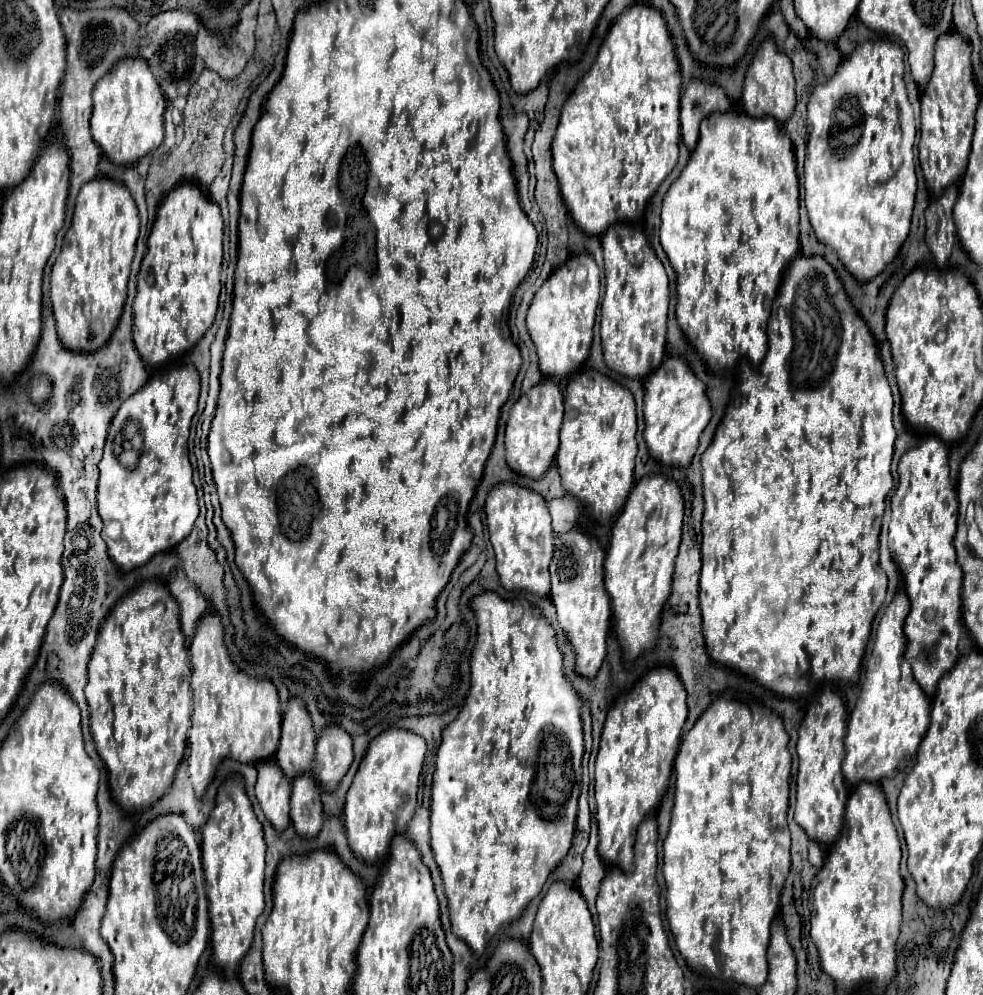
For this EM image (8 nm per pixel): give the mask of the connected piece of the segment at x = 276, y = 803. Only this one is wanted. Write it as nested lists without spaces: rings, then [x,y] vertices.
[[[275,760],[259,762],[257,772],[259,776],[255,784],[255,796],[261,804],[261,810],[277,830],[285,830],[291,822],[289,818],[289,798],[291,798],[289,778],[283,774],[283,770],[277,766]]]

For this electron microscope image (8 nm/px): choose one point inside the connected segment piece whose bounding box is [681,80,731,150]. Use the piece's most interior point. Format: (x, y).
(700, 99)

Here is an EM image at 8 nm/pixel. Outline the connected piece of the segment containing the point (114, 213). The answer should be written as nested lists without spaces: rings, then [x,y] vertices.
[[[95,178],[79,190],[73,224],[65,246],[51,270],[51,302],[57,334],[63,346],[95,352],[111,338],[127,300],[127,282],[139,236],[139,212],[127,186]]]

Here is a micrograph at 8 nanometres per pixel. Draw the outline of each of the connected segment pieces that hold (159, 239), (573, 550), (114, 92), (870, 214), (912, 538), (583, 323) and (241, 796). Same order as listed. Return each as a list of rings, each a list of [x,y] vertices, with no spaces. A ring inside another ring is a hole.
[[[191,184],[177,186],[165,196],[163,204],[157,210],[157,218],[147,242],[147,254],[137,276],[137,298],[133,304],[135,306],[133,340],[145,364],[159,366],[171,356],[189,352],[211,328],[219,306],[221,262],[223,262],[223,218],[217,202],[213,202],[197,186]]]
[[[581,530],[557,536],[551,560],[551,602],[557,608],[559,626],[575,650],[575,672],[583,678],[595,678],[605,660],[605,642],[611,630],[611,602],[603,588],[605,552],[599,542]]]
[[[145,60],[117,62],[111,68],[111,72],[97,82],[93,90],[93,116],[91,116],[93,140],[113,164],[129,166],[161,146],[165,132],[163,128],[165,108],[167,100]]]
[[[863,42],[809,98],[805,206],[819,242],[831,246],[843,266],[861,284],[883,272],[899,254],[909,234],[917,190],[913,160],[915,134],[915,114],[903,80],[903,50],[893,42]]]
[[[927,436],[919,446],[907,450],[899,462],[899,486],[897,490],[893,492],[893,498],[891,498],[891,522],[889,522],[889,552],[891,552],[891,558],[893,562],[897,564],[897,568],[901,570],[903,574],[903,590],[911,602],[911,610],[905,618],[905,626],[903,626],[903,634],[907,638],[907,650],[905,650],[905,658],[911,662],[913,666],[913,674],[915,674],[915,680],[919,682],[919,686],[923,686],[923,690],[927,690],[927,696],[935,696],[935,686],[939,682],[939,678],[951,670],[951,666],[955,666],[957,658],[959,658],[959,650],[957,650],[957,644],[959,644],[959,636],[961,636],[961,586],[963,586],[963,570],[961,566],[957,564],[957,558],[955,558],[955,546],[953,546],[953,538],[955,538],[955,532],[957,532],[957,518],[959,518],[959,502],[957,502],[957,494],[955,494],[955,488],[951,484],[951,478],[949,478],[949,464],[947,464],[947,458],[949,458],[949,446],[941,440],[941,438],[935,438],[935,436]]]
[[[589,254],[571,256],[535,292],[531,306],[529,306],[529,314],[527,314],[527,328],[529,328],[531,340],[537,346],[539,370],[543,378],[553,378],[553,380],[567,378],[573,372],[577,372],[579,366],[587,360],[591,342],[593,342],[593,326],[595,326],[595,316],[597,316],[597,306],[599,306],[599,294],[601,294],[599,268],[593,256]],[[581,264],[587,268],[585,288],[579,288],[573,280],[575,270]]]
[[[241,778],[227,780],[217,794],[217,806],[203,828],[201,858],[205,870],[205,888],[209,896],[213,962],[225,976],[235,976],[239,962],[253,942],[255,922],[265,908],[265,840],[263,828],[245,794]]]

